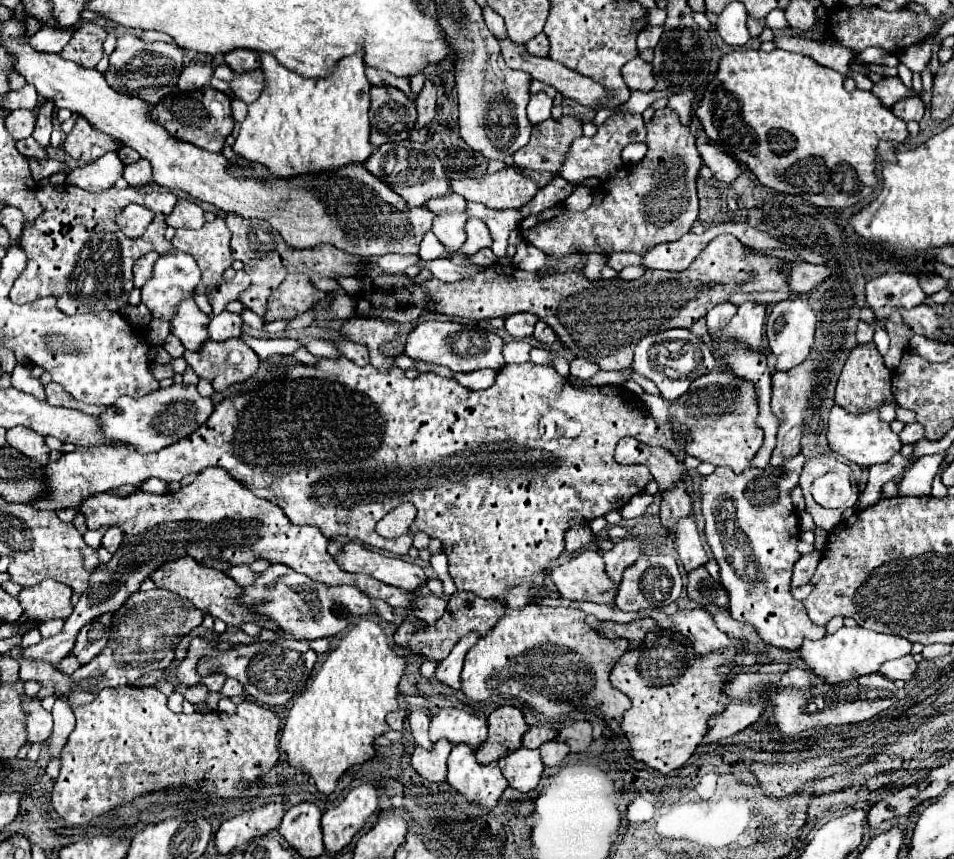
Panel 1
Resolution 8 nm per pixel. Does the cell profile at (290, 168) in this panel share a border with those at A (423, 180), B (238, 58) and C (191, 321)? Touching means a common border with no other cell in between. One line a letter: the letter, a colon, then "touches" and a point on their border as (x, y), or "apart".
A: touches (369, 155)
B: touches (259, 60)
C: apart

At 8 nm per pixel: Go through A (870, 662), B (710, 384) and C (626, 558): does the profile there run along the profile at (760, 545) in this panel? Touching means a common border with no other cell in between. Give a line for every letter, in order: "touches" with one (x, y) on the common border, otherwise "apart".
A: touches (810, 639)
B: touches (731, 469)
C: apart

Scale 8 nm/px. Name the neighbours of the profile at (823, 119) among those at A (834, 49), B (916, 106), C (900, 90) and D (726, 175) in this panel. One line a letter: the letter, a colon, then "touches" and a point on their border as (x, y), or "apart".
A: touches (819, 64)
B: touches (897, 116)
C: touches (879, 100)
D: touches (727, 153)

